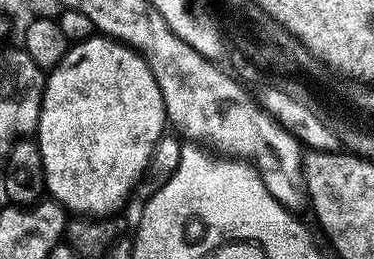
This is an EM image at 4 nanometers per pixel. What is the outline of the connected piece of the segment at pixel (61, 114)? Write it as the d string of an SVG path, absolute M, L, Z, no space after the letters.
M99 33L92 35L90 39L68 46L65 57L46 76L41 113L39 114L37 142L41 149L41 161L45 161L46 194L56 203L67 208L68 212L79 217L118 216L120 214L119 210L126 205L127 198L129 200L132 198L135 186L138 185L139 179L145 173L145 165L149 165L149 157L160 139L163 138L167 126L167 110L165 109L165 101L161 97L161 89L157 85L147 62L133 48L119 42L118 39L104 37Z

